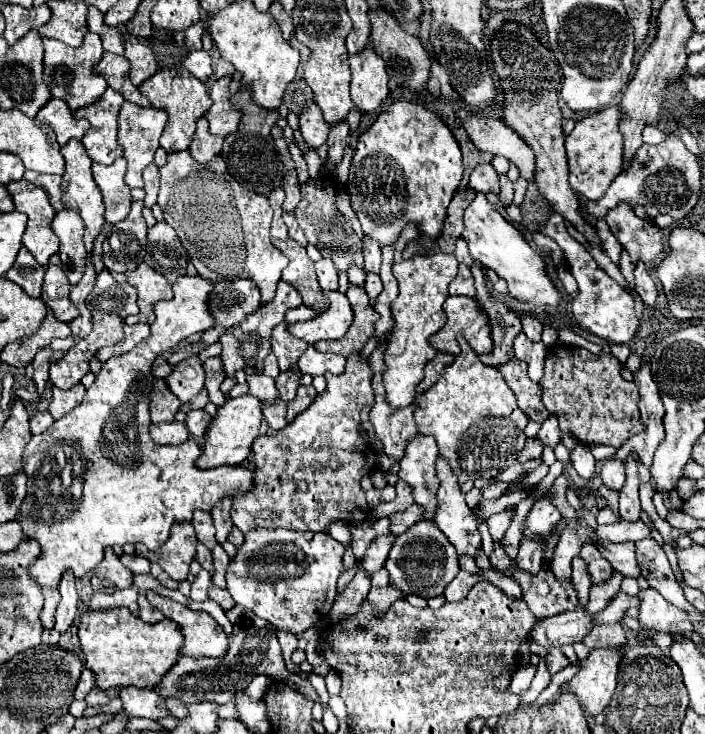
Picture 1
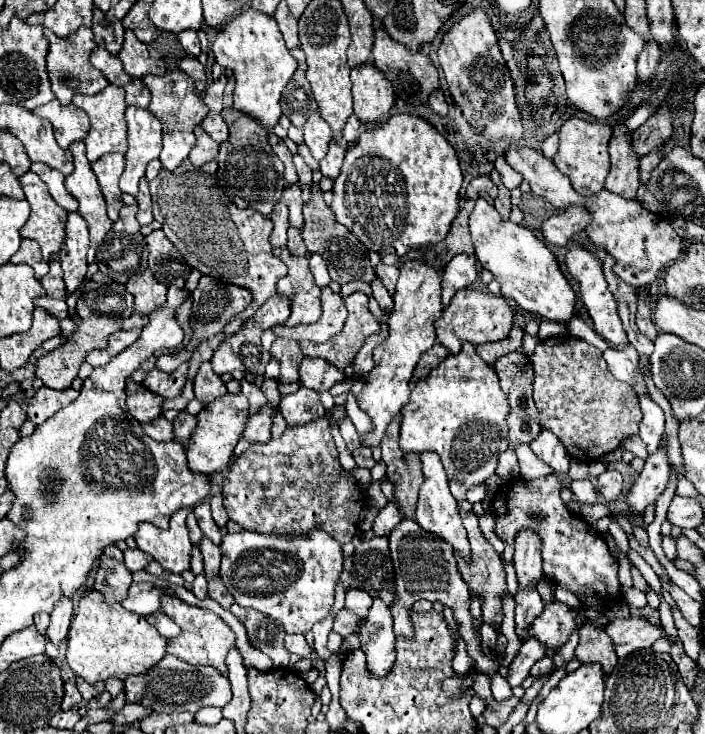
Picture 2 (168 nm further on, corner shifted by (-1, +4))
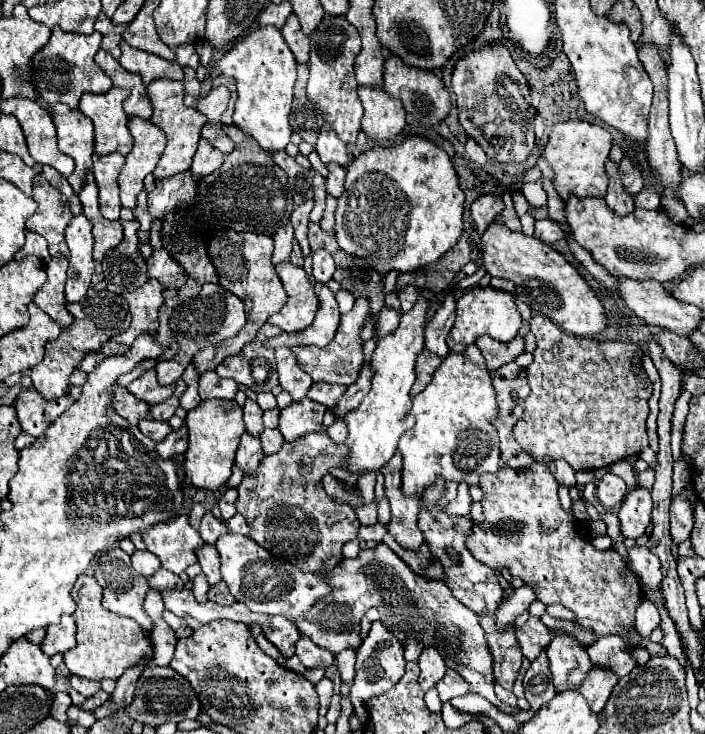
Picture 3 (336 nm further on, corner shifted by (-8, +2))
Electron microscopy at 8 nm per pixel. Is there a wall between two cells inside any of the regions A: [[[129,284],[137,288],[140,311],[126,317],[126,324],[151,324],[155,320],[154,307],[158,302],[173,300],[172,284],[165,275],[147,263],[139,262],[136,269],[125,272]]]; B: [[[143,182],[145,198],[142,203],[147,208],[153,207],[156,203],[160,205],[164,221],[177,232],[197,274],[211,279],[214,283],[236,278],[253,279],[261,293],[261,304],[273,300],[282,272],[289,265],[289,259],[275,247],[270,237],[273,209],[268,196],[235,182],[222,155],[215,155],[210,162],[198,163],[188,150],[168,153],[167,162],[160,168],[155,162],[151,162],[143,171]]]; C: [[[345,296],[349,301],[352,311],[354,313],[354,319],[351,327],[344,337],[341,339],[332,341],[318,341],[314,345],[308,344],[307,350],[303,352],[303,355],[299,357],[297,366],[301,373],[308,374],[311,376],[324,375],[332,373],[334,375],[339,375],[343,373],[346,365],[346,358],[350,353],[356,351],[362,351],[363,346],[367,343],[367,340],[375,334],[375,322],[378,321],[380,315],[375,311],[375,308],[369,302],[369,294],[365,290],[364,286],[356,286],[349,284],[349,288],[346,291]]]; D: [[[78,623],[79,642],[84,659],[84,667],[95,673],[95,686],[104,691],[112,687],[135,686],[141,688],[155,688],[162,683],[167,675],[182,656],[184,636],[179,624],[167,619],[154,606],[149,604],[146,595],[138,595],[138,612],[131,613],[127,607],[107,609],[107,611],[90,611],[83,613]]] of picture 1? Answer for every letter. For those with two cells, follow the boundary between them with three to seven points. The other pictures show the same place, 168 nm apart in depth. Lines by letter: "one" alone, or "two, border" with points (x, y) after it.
A: one
B: two, border (160, 168), (159, 185), (157, 202)
C: two, border (313, 346), (322, 351), (342, 354), (345, 358)
D: two, border (136, 613), (149, 623), (166, 618)

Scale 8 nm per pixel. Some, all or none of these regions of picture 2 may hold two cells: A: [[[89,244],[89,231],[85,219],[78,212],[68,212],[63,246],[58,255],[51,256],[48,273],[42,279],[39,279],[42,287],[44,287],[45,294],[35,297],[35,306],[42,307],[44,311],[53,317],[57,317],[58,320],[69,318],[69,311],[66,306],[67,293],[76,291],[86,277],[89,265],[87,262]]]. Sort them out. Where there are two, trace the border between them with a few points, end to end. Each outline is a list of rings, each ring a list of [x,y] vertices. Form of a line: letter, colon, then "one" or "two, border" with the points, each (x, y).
A: two, border (58, 255), (62, 278), (67, 292)

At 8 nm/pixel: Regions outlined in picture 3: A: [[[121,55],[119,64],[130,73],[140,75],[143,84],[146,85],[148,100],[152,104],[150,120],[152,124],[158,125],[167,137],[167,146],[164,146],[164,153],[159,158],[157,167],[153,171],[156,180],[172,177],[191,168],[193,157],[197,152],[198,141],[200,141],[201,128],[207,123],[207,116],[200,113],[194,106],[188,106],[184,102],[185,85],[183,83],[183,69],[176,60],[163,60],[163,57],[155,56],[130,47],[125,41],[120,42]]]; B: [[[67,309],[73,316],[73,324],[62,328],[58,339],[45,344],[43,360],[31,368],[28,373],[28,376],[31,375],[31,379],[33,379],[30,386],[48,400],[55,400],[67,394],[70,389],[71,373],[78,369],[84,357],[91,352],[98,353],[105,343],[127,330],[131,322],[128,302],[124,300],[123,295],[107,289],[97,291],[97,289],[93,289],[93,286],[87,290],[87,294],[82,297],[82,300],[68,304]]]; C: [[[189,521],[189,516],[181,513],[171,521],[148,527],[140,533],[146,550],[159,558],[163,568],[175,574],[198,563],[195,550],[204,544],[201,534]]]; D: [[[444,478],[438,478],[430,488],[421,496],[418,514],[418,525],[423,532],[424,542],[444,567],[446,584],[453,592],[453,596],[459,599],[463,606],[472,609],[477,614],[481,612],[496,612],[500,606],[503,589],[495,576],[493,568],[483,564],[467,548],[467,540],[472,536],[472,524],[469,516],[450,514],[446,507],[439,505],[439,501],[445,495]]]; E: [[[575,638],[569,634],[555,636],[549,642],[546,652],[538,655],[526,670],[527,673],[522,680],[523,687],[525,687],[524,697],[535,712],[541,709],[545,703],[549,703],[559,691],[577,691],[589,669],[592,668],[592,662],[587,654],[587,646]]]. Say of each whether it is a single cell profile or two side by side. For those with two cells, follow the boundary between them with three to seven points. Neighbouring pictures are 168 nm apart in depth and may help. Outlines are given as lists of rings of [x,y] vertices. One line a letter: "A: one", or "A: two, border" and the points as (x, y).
A: two, border (181, 80), (159, 78), (151, 80), (146, 85)
B: one
C: one
D: one
E: two, border (546, 652), (551, 683), (558, 691)

